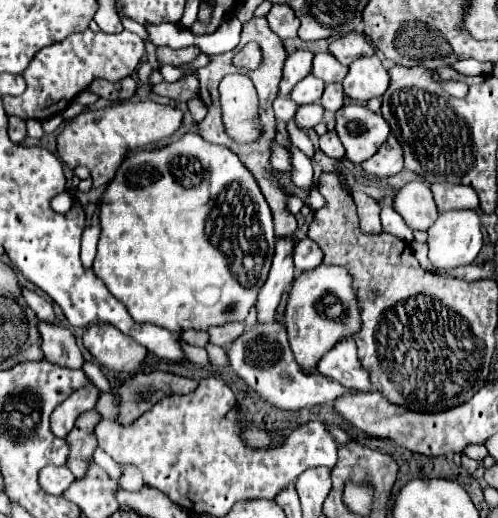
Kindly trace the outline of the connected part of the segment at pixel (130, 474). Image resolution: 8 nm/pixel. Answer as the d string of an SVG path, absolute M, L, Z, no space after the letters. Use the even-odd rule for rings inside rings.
M118 464L120 466L120 488L124 490L138 490L144 486L144 480L142 480L142 474L136 466L132 464Z

